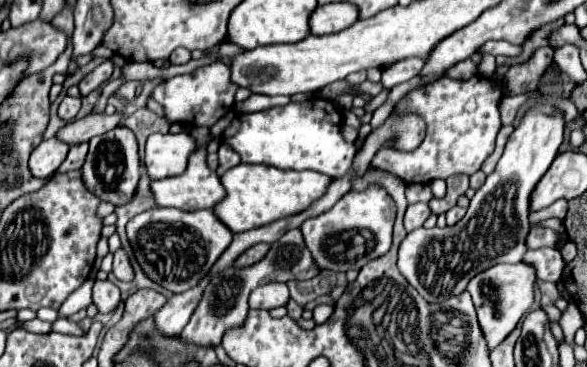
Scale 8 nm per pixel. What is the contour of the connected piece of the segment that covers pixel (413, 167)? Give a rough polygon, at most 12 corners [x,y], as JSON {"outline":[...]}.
{"outline":[[442,77],[400,103],[424,117],[416,151],[374,169],[408,185],[476,173],[502,127],[502,87]]}

